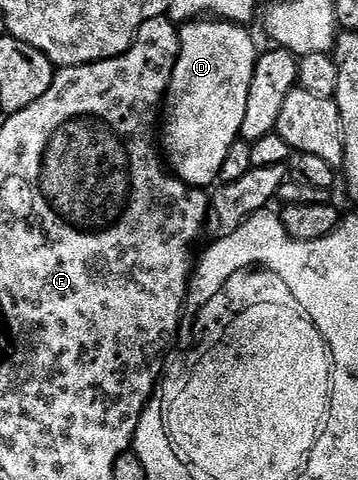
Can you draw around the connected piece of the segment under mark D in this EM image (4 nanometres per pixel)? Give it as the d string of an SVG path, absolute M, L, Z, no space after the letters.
M198 18L180 29L181 49L163 105L163 156L173 175L190 188L205 190L208 184L218 183L228 151L240 137L247 94L259 55L259 48L253 45L248 31L248 27L220 18Z

